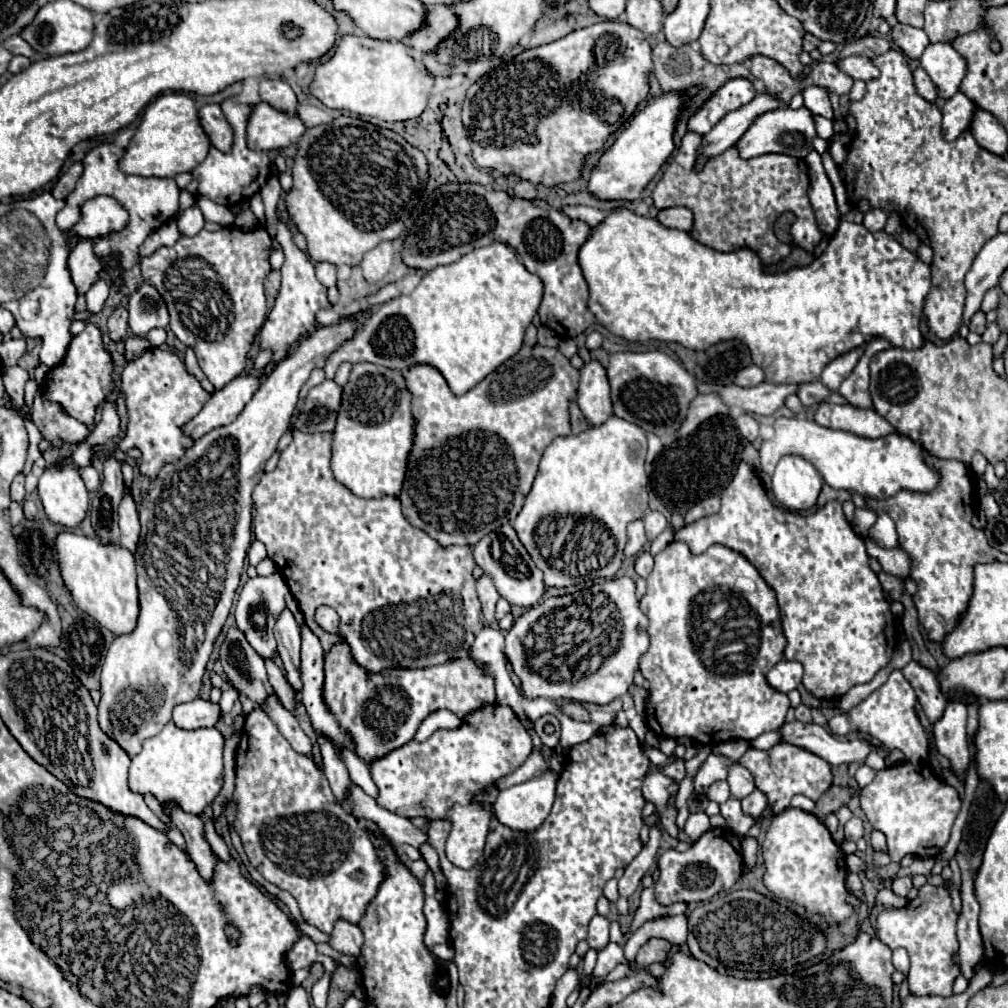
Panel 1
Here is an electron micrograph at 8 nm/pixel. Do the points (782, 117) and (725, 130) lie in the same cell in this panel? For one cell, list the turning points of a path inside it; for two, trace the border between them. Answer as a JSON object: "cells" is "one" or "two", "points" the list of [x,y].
{"cells":"two","points":[[734,147],[737,140],[741,138],[745,130],[749,128],[750,123],[758,115],[764,114],[769,110],[776,110],[782,107],[782,105]]}

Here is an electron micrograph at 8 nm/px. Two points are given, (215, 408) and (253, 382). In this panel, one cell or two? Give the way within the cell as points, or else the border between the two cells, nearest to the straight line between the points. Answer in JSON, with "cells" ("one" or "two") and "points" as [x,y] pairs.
{"cells":"one","points":[[215,407]]}

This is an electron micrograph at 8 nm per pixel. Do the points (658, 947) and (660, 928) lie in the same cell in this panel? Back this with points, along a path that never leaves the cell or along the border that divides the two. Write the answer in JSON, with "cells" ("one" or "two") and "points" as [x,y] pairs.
{"cells":"two","points":[[634,961],[639,948],[649,938],[665,938],[672,945]]}

